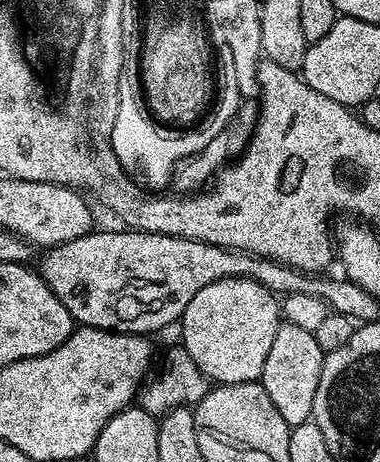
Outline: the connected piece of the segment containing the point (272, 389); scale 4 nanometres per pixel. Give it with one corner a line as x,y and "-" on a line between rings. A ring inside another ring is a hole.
285,320
279,324
276,339
272,339
272,351
268,351
268,359
264,359
260,380
276,411
280,411
284,423
293,427
313,418
323,360
322,348
320,343
316,343
312,331
304,331
304,327
296,327
296,323

